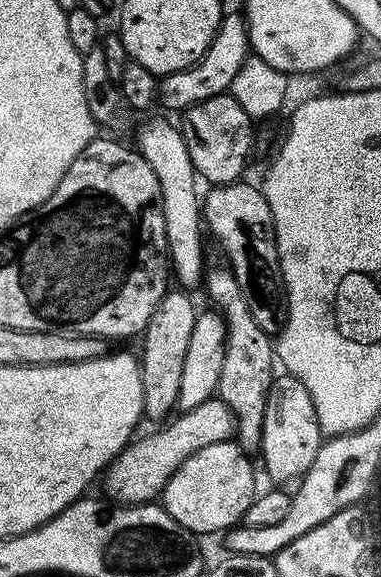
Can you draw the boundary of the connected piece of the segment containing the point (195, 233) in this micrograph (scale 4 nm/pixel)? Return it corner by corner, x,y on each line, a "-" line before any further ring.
149,121
137,135
137,151
149,163
161,185
162,214
165,218
168,258
175,278
185,289
194,289
205,275
203,265
203,220
201,197
197,195
199,184
192,160
189,158
184,134
165,121

